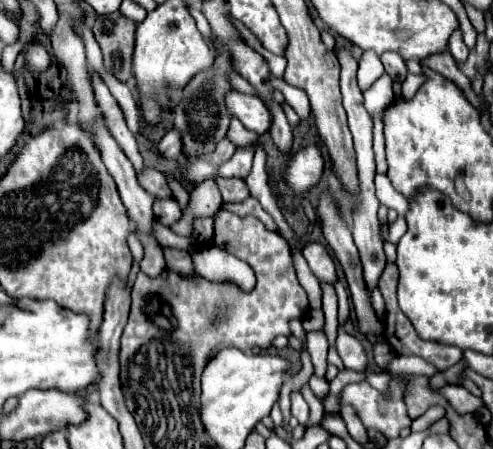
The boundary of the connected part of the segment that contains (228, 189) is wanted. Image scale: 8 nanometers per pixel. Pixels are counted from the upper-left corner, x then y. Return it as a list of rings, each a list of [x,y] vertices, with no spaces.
[[[224,178],[222,184],[218,184],[218,186],[220,186],[224,202],[242,202],[250,196],[248,186],[240,178]]]

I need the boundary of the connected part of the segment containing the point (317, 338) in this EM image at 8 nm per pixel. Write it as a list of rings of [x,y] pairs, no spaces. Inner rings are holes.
[[[322,330],[308,332],[306,348],[308,348],[308,354],[314,364],[314,374],[324,376],[326,374],[326,354],[328,354],[328,342],[326,342],[324,332]]]

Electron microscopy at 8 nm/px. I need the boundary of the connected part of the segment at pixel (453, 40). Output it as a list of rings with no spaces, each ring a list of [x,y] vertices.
[[[456,28],[454,34],[450,36],[450,40],[448,40],[448,50],[450,50],[450,54],[454,56],[454,60],[456,60],[458,64],[468,58],[468,46],[466,46],[464,40],[462,40],[460,28]]]

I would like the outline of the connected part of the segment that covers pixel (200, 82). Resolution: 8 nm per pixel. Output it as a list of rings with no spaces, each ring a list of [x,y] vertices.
[[[220,52],[220,56],[216,58],[216,68],[212,72],[196,74],[182,90],[182,98],[174,110],[174,116],[176,116],[174,126],[182,134],[182,144],[184,144],[182,150],[186,154],[208,156],[212,152],[216,140],[222,140],[226,136],[230,116],[224,108],[224,92],[230,88],[230,84],[226,82],[224,72],[228,66],[230,66],[228,56],[224,56],[224,52]]]

